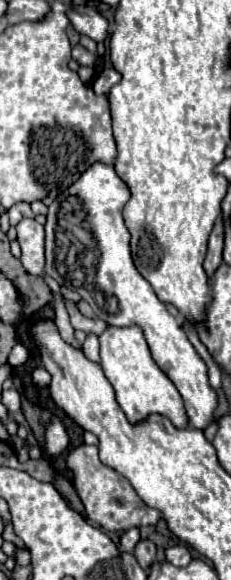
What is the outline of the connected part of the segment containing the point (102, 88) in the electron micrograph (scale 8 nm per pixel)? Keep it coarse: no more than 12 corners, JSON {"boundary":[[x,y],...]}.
{"boundary":[[104,69],[94,81],[96,95],[106,95],[116,83],[120,73]]}

